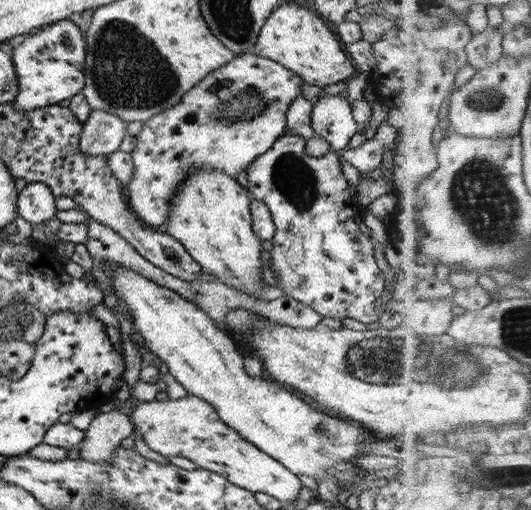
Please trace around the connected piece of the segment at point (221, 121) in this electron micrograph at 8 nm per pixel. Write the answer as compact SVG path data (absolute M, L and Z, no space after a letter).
M245 53L236 55L231 61L211 71L190 91L182 96L172 108L152 115L143 121L136 146L130 152L134 171L132 178L123 187L125 203L131 215L144 226L165 233L164 223L169 217L169 203L176 187L191 171L199 168L213 168L230 175L233 179L253 158L271 148L271 145L286 134L284 117L293 99L308 96L311 92L293 71L281 67L272 59Z

